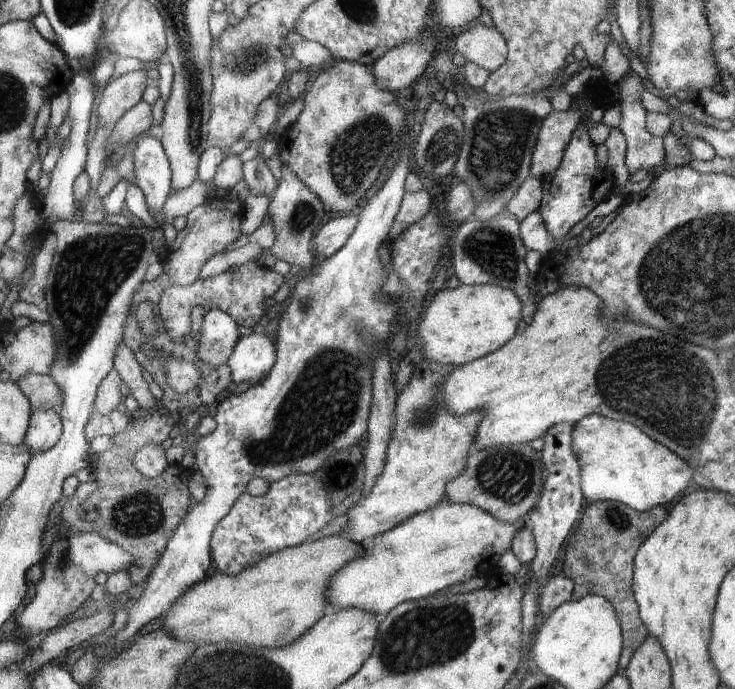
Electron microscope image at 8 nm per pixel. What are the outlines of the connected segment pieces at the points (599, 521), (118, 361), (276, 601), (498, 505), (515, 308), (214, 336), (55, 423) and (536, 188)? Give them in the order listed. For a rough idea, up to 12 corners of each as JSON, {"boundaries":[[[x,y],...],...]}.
{"boundaries":[[[585,508],[561,572],[623,632],[622,671],[648,636],[633,593],[639,546],[669,508]],[[123,340],[113,368],[141,411],[161,403],[150,393],[141,364]],[[334,535],[236,576],[217,570],[172,603],[180,642],[284,648],[330,606],[363,550]],[[528,443],[473,450],[446,499],[505,523],[526,519],[544,486]],[[498,285],[438,291],[414,325],[424,359],[461,367],[504,346],[522,303]],[[219,308],[203,317],[197,355],[226,365],[240,340],[238,325]],[[34,411],[23,445],[31,456],[50,450],[63,431],[55,411]],[[526,178],[507,204],[505,214],[521,223],[538,210],[542,181]]]}

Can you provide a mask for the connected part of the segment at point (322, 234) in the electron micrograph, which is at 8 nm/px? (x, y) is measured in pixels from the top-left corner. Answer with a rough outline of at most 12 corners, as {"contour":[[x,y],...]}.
{"contour":[[334,216],[314,237],[313,248],[335,255],[352,236],[358,216]]}

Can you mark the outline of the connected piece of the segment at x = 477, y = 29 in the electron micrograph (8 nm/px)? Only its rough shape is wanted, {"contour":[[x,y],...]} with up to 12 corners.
{"contour":[[482,23],[456,38],[466,60],[491,73],[504,64],[504,37]]}

